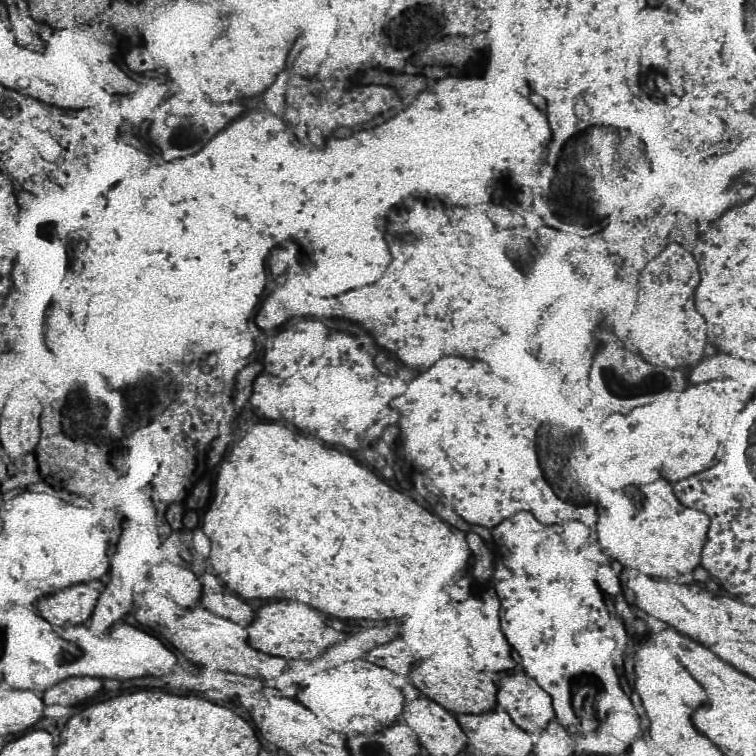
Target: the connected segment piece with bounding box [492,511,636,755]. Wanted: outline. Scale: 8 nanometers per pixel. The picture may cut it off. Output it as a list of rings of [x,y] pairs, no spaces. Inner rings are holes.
[[[520,511],[518,515],[512,515],[510,519],[506,519],[506,521],[502,521],[498,527],[494,527],[494,531],[492,531],[492,537],[496,539],[496,543],[500,543],[500,547],[498,547],[498,553],[500,555],[496,555],[496,575],[494,575],[494,593],[496,593],[496,597],[498,597],[498,601],[500,601],[500,617],[502,617],[502,631],[504,631],[504,637],[506,637],[506,641],[508,641],[508,645],[520,655],[520,663],[522,663],[522,667],[524,667],[524,671],[526,671],[526,675],[530,675],[532,679],[536,679],[536,683],[552,697],[552,707],[554,707],[554,713],[556,713],[556,719],[558,719],[558,723],[560,725],[564,725],[564,727],[568,727],[568,725],[576,725],[578,721],[576,719],[580,719],[578,717],[578,713],[576,713],[576,709],[574,709],[574,703],[572,703],[572,693],[574,693],[574,683],[576,681],[580,681],[580,675],[584,675],[584,677],[596,677],[598,681],[600,681],[600,695],[606,699],[602,699],[602,703],[606,703],[606,705],[600,705],[598,707],[598,715],[594,715],[594,717],[590,717],[588,719],[588,723],[586,721],[582,721],[580,719],[580,729],[586,733],[586,737],[582,739],[582,737],[578,737],[580,741],[582,741],[582,747],[586,747],[586,751],[588,753],[606,753],[606,755],[618,755],[618,753],[622,753],[624,749],[626,749],[626,743],[624,741],[620,741],[620,739],[616,739],[616,737],[612,737],[610,733],[608,733],[608,729],[606,729],[606,719],[602,719],[600,717],[600,713],[604,711],[604,713],[614,713],[614,711],[636,711],[636,707],[634,707],[634,703],[632,703],[632,699],[624,693],[624,689],[622,689],[622,685],[620,685],[620,671],[618,671],[618,663],[616,663],[616,650],[618,650],[618,641],[616,641],[616,635],[612,633],[612,629],[606,625],[606,619],[604,619],[604,615],[602,615],[602,611],[596,607],[596,575],[598,575],[598,571],[600,571],[600,567],[611,567],[610,565],[606,565],[606,563],[601,563],[604,559],[598,559],[598,556],[603,555],[570,555],[568,551],[566,551],[566,545],[560,541],[560,537],[558,537],[558,533],[552,529],[552,527],[548,527],[548,525],[542,525],[542,523],[538,523],[536,519],[534,519],[534,515],[530,515],[530,513],[526,513],[526,511]]]

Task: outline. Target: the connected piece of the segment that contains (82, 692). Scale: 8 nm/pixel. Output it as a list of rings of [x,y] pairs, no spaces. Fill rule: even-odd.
[[[62,679],[42,693],[44,705],[72,705],[92,697],[102,687],[100,679]]]

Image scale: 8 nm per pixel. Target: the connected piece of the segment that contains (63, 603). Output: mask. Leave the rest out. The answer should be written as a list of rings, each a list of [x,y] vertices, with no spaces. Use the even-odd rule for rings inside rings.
[[[94,579],[88,583],[64,587],[50,595],[42,595],[34,601],[36,615],[56,627],[84,623],[92,615],[100,589],[102,581]]]

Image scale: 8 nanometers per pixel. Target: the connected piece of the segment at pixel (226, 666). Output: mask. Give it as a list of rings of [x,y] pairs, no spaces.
[[[200,605],[184,609],[182,617],[176,619],[176,627],[168,625],[168,643],[176,651],[180,651],[190,663],[206,667],[206,669],[230,671],[230,673],[248,675],[248,677],[256,677],[256,679],[272,679],[272,677],[278,677],[286,667],[284,659],[252,649],[246,643],[244,627],[240,627]]]

